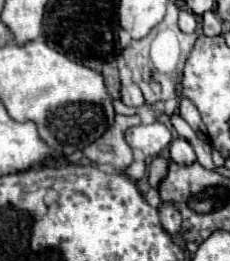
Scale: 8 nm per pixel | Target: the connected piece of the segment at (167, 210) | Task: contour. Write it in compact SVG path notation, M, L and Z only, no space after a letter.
M162 203L158 209L160 209L158 213L160 213L162 229L164 229L170 237L176 237L178 231L180 231L180 223L182 223L178 209L176 209L174 205L168 205L168 203Z

